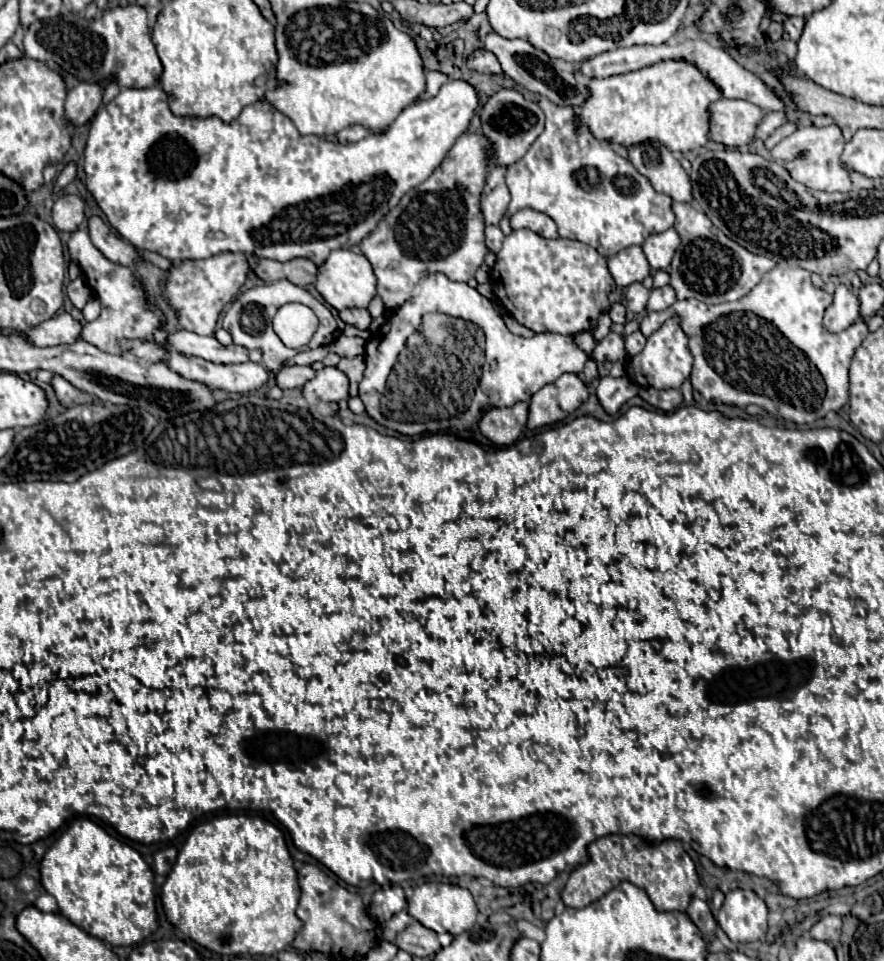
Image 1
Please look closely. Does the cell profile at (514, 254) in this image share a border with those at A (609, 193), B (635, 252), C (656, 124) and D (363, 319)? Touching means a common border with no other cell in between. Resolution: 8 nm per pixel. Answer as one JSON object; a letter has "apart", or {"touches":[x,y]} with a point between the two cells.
{"A":{"touches":[585,244]},"B":{"touches":[611,275]},"C":"apart","D":"apart"}

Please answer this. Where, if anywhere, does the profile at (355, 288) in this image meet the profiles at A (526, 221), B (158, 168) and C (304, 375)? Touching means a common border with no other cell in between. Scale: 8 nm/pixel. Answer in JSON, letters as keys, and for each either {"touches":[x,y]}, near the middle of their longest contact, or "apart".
{"A":"apart","B":{"touches":[334,250]},"C":"apart"}

